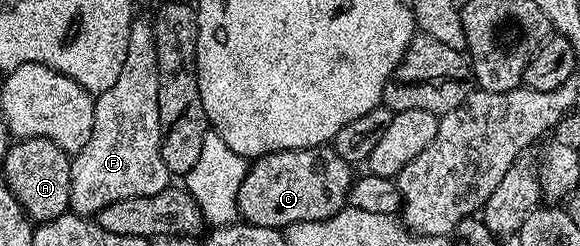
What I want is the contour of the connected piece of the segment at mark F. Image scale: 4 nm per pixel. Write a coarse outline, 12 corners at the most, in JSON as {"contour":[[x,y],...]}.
{"contour":[[132,20],[117,83],[71,162],[71,209],[172,184],[161,159],[157,39]]}

